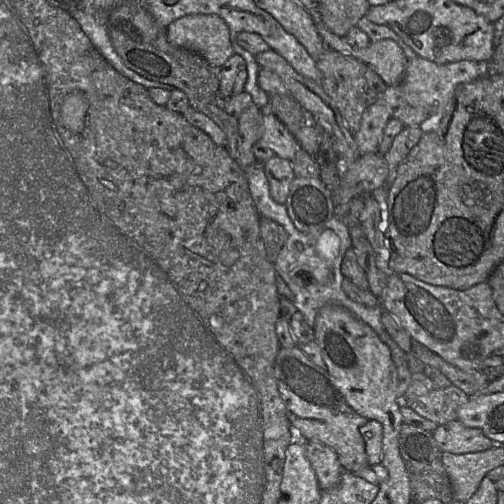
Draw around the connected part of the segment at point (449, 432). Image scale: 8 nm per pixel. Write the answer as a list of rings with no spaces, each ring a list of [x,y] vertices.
[[[457,419],[439,425],[432,435],[442,452],[452,454],[480,452],[494,445],[480,429],[467,427]]]

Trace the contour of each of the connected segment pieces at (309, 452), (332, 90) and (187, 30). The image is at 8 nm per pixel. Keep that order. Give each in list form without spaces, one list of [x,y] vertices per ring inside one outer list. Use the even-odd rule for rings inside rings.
[[[302,441],[307,459],[316,473],[320,488],[328,490],[336,486],[340,482],[343,472],[336,452],[318,441]]]
[[[326,49],[326,51],[316,59],[316,63],[317,68],[322,73],[321,87],[334,102],[346,127],[350,130],[351,134],[354,135],[360,127],[362,115],[369,103],[366,82],[363,76],[366,66],[352,56],[345,56],[331,49]]]
[[[194,14],[177,19],[167,27],[167,40],[200,54],[214,67],[221,68],[234,54],[229,29],[215,14]]]

